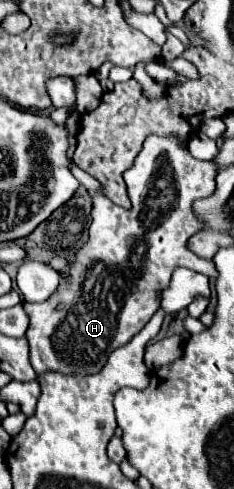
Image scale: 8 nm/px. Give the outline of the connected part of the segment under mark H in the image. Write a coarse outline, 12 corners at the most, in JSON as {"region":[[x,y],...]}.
{"region":[[149,135],[123,175],[93,197],[57,291],[23,301],[35,373],[97,373],[157,309],[215,165]]}

